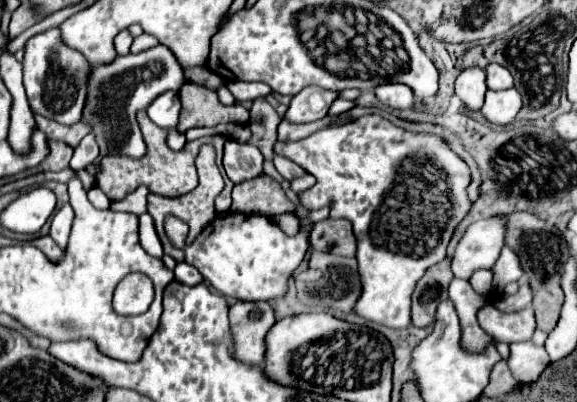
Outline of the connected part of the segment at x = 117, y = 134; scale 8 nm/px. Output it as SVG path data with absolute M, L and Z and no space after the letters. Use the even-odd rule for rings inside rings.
M161 44L139 54L119 56L113 64L93 66L93 76L89 80L89 102L85 106L83 120L89 120L101 154L121 152L125 156L143 156L145 142L135 120L137 110L145 110L161 92L179 90L181 84L183 68L173 52Z

